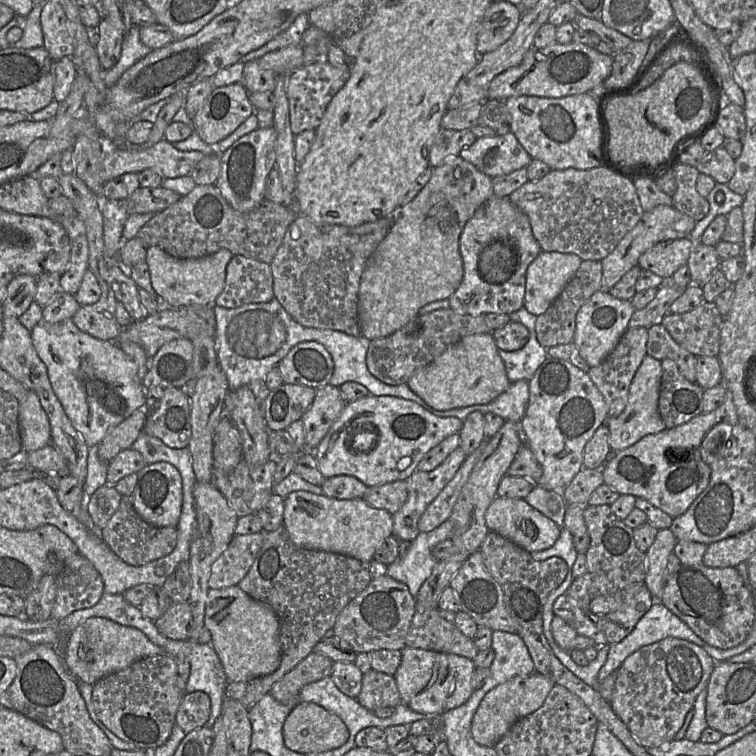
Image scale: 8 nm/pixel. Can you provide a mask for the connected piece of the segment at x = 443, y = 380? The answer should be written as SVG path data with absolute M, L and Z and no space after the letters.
M490 333L473 334L448 348L431 364L416 371L406 384L435 410L488 404L510 385L503 360Z

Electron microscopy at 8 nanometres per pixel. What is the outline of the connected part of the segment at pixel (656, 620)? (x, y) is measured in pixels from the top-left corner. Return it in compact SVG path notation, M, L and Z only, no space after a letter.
M655 600L628 636L618 643L608 645L607 659L598 674L600 684L633 652L667 637L680 638L700 647L704 646L704 641L685 622L660 601Z

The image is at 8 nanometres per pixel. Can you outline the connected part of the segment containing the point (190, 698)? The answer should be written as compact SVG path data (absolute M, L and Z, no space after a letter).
M186 692L179 705L175 722L188 733L205 726L210 716L210 698L202 692Z

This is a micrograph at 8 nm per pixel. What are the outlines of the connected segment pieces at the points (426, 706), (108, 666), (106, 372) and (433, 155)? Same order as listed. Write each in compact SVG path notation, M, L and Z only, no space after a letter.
M405 647L394 678L401 700L410 709L427 716L442 715L464 704L474 692L471 680L476 666L472 660L452 653Z
M92 617L80 623L65 641L63 662L76 679L93 685L101 678L121 671L134 662L149 656L165 654L139 629L120 625L112 620Z
M72 318L56 324L40 322L30 333L33 346L47 368L55 395L88 448L99 444L112 428L128 418L135 410L145 407L146 389L137 378L137 366L117 343L99 340L80 331Z
M441 129L429 150L429 167L440 166L448 158L459 156L460 151L472 145L475 140L476 137L470 129Z

